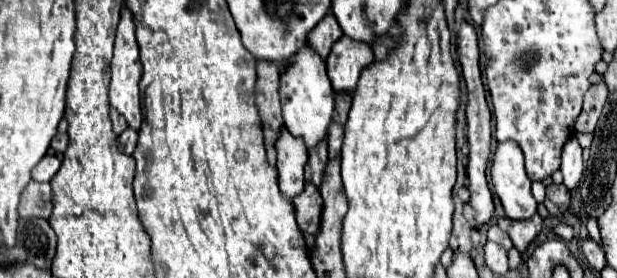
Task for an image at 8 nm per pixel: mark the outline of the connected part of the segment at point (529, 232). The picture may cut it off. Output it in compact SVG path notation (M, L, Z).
M538 213L532 215L526 221L512 221L508 217L500 217L498 219L498 227L504 229L510 235L514 247L520 253L524 253L526 247L530 245L530 241L540 233L540 229L542 229L542 217Z

